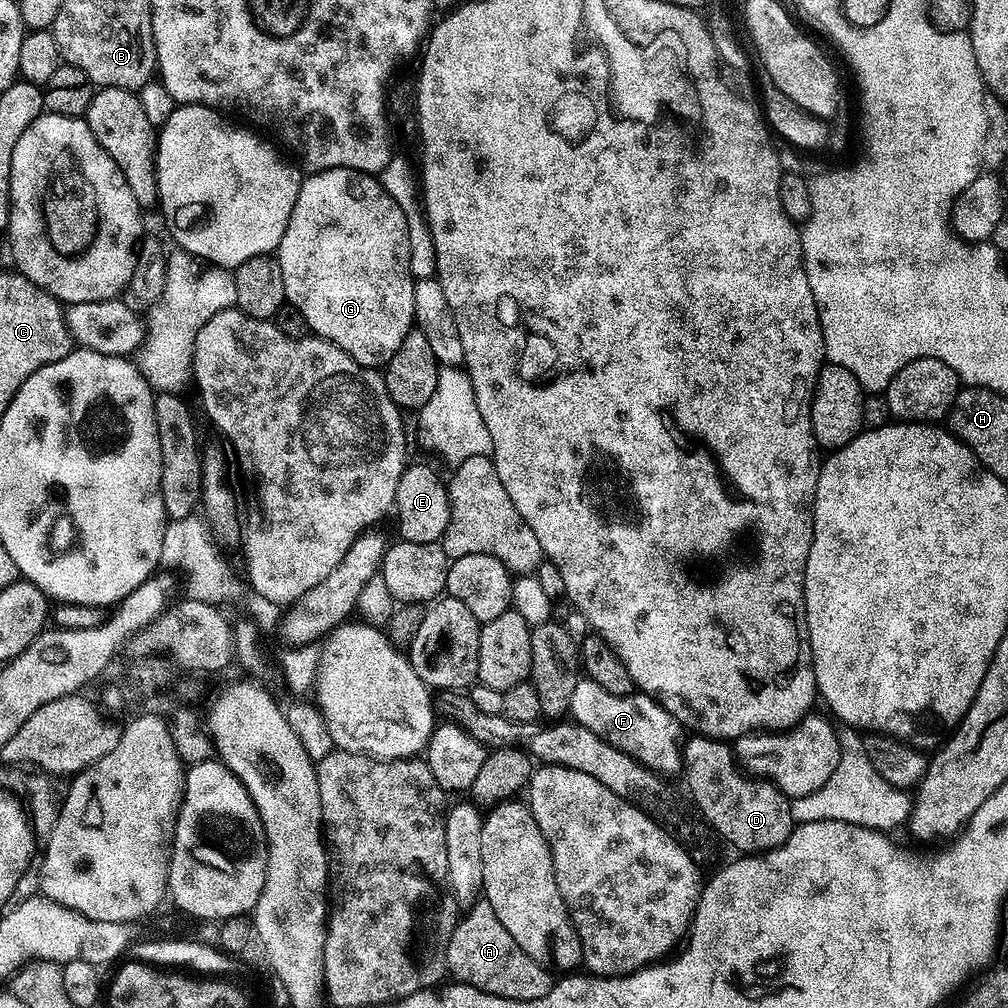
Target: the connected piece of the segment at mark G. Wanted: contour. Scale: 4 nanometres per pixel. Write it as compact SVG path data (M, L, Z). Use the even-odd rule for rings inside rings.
M331 168L325 172L313 172L305 175L300 182L298 202L294 202L294 210L290 210L290 222L286 222L286 230L280 239L278 259L282 270L284 283L284 299L287 303L302 310L302 318L306 318L309 333L315 334L321 340L329 340L338 346L354 362L367 368L379 369L387 365L388 360L402 344L408 332L413 331L416 315L414 314L414 286L416 280L412 276L412 248L408 237L408 222L410 217L403 213L401 206L390 196L380 184L379 179L371 172L359 172L353 168Z

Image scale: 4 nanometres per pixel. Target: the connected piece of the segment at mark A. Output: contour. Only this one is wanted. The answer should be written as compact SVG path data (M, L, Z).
M479 899L467 909L468 912L459 917L456 928L448 943L447 971L452 972L457 981L469 984L486 994L494 994L498 998L511 1000L533 1000L542 998L542 994L550 994L554 983L549 969L543 968L514 938L506 931L506 926L498 922L498 914L494 914L490 902Z

